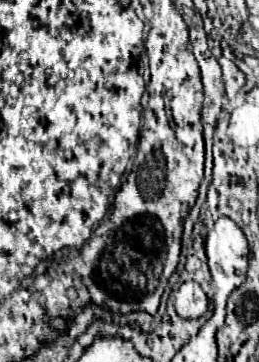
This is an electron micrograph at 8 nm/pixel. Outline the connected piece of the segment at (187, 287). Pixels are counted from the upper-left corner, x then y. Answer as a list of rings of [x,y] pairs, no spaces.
[[[186,281],[180,285],[180,291],[176,293],[176,313],[184,319],[202,317],[206,313],[208,299],[202,287],[194,281]]]

